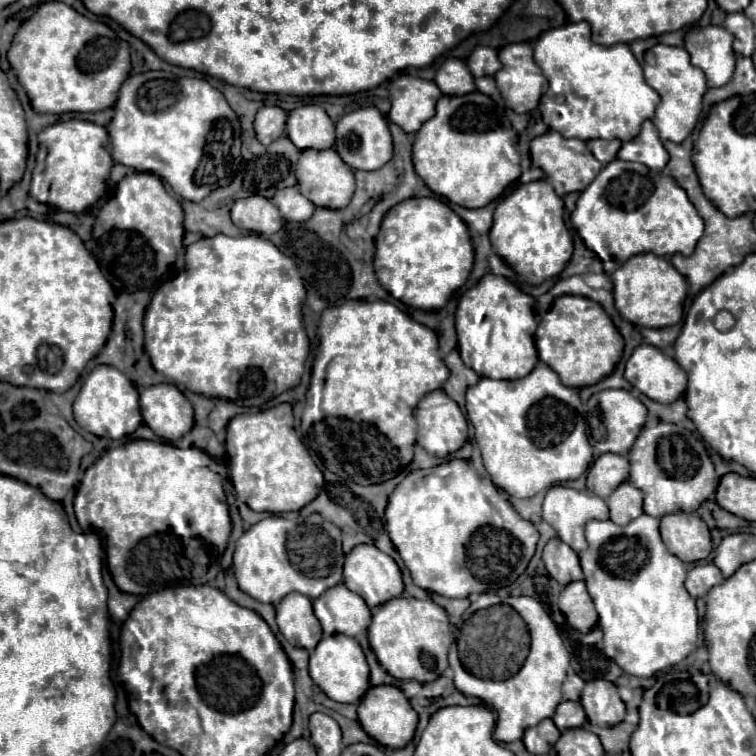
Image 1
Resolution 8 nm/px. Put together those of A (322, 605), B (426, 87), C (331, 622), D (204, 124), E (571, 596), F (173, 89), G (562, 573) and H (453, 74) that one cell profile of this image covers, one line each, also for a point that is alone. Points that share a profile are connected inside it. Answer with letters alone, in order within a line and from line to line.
A C
B
D F
E
G
H

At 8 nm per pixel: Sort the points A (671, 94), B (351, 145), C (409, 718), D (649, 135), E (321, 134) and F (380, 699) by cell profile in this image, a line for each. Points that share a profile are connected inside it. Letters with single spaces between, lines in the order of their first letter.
A
B
C F
D
E

